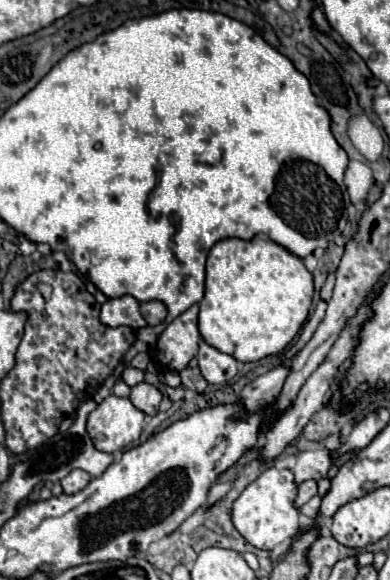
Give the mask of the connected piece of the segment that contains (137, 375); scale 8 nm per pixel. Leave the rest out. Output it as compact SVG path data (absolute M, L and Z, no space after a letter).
M126 366L126 368L122 370L122 374L120 374L120 380L126 382L126 384L132 388L132 386L136 386L136 384L140 384L140 382L144 380L144 372L142 372L142 370L136 370L136 368L132 368L132 366Z

